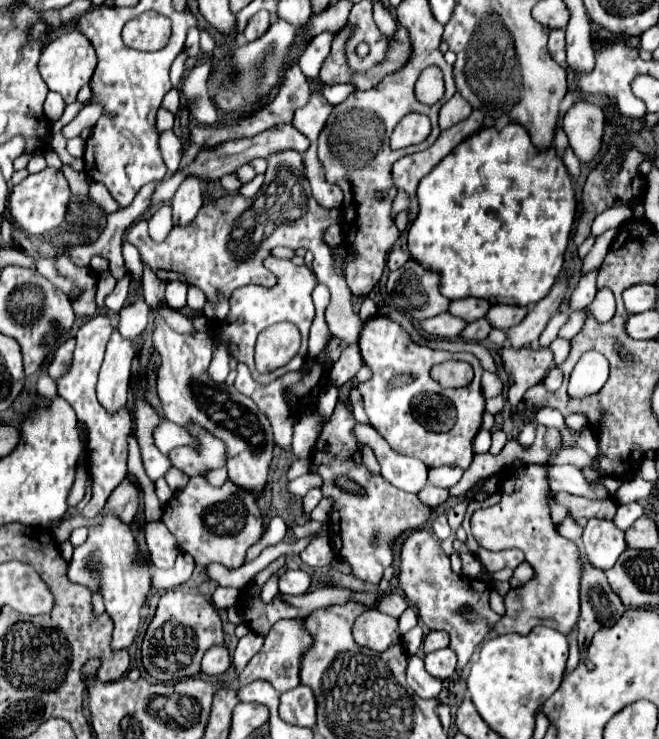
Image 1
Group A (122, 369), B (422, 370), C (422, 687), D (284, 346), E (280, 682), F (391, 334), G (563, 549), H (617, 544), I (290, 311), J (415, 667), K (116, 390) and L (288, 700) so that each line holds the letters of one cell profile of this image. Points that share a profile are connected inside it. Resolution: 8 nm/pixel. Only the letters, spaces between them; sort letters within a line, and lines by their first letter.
A K
B F
C J
D
E
G
H
I
L

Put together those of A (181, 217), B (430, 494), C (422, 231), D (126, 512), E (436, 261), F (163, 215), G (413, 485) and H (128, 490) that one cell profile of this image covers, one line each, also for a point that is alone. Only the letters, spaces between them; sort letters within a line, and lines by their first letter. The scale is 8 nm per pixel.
A
B
C E
D H
F
G

